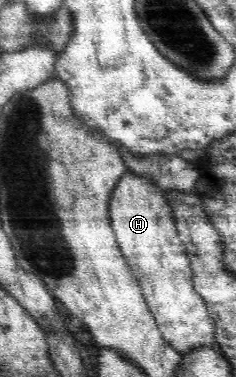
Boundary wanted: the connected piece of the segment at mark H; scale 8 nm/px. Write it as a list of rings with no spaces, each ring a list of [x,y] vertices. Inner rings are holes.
[[[126,171],[117,183],[115,191],[111,194],[108,212],[117,243],[130,270],[139,282],[142,294],[151,315],[157,322],[161,336],[167,340],[173,350],[181,354],[181,357],[193,348],[201,346],[215,348],[217,346],[215,324],[206,308],[205,300],[195,291],[190,261],[176,230],[174,213],[166,195],[151,182],[149,176],[139,176],[139,174]]]

